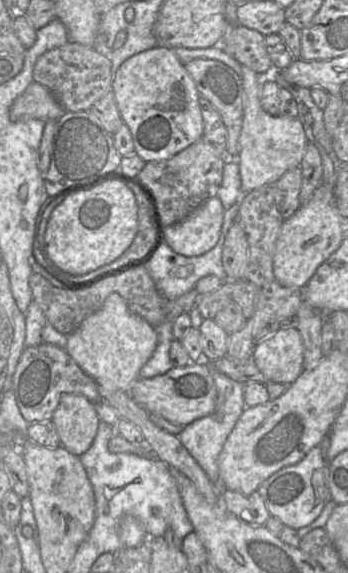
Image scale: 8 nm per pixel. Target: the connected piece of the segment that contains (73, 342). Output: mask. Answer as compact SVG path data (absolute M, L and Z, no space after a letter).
M112 292L103 305L86 317L68 335L66 352L97 385L107 390L128 391L139 371L149 360L157 345L155 328L131 312L125 300Z

